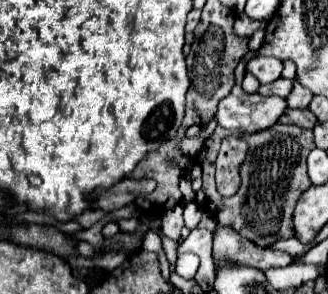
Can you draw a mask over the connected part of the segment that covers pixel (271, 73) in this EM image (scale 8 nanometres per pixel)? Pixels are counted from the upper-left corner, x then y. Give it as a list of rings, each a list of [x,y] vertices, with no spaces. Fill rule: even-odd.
[[[253,56],[247,62],[247,70],[261,82],[269,84],[277,80],[283,71],[283,62],[277,58],[267,58],[267,56]]]

